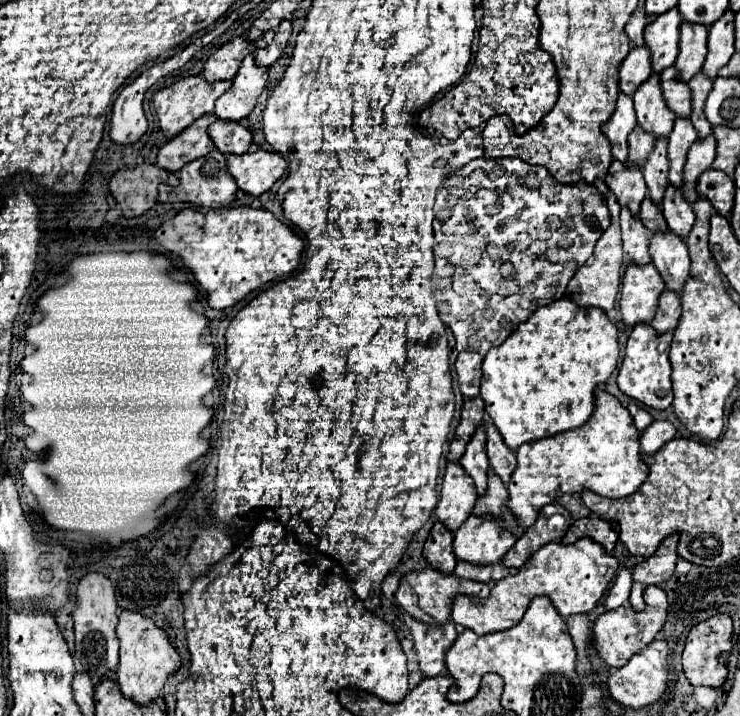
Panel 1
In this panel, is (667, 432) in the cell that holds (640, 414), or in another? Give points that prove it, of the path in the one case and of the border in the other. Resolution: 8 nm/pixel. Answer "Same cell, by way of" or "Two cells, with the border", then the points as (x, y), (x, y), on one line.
Two cells, with the border (640, 434), (643, 431), (645, 431), (645, 429), (647, 429), (647, 427), (649, 427), (649, 425), (651, 425), (651, 423), (653, 423), (654, 421)

